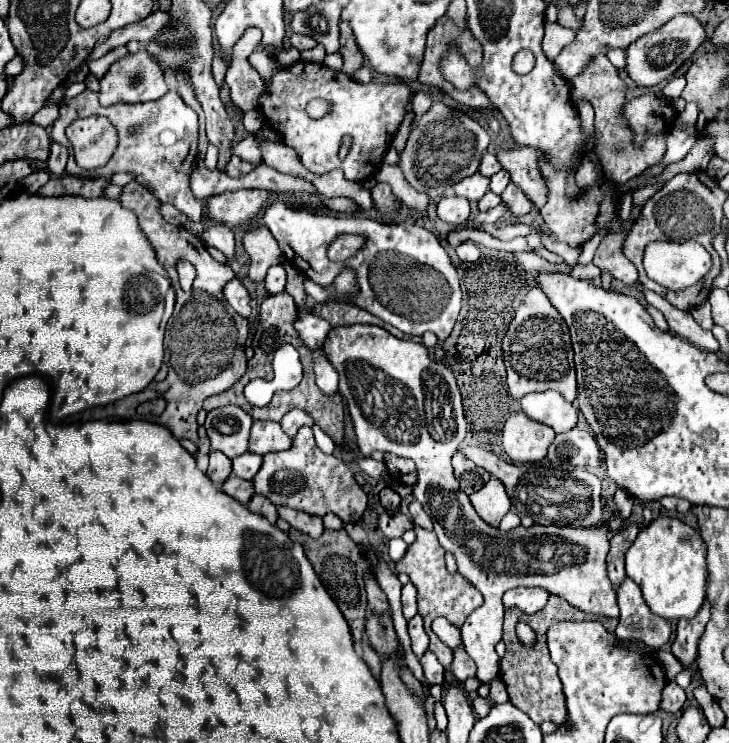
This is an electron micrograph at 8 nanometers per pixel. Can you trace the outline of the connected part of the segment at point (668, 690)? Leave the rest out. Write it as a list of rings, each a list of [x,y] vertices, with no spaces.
[[[668,681],[664,691],[662,691],[662,701],[660,701],[660,709],[668,711],[668,713],[676,713],[686,701],[686,693],[682,687],[678,687],[674,681]]]

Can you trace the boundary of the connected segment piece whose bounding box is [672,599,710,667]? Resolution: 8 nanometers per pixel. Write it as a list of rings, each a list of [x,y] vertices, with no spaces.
[[[708,599],[704,601],[704,605],[700,607],[700,611],[696,613],[696,617],[690,619],[680,619],[678,621],[678,629],[676,629],[676,639],[672,643],[672,653],[682,661],[684,667],[688,667],[694,657],[696,657],[696,645],[704,633],[706,623],[710,621],[710,605]]]

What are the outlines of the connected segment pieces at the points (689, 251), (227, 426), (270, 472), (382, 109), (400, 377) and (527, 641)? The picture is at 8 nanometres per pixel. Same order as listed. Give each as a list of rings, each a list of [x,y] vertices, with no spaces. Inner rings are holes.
[[[652,241],[644,251],[648,277],[670,291],[698,283],[706,275],[706,263],[710,263],[710,255],[706,255],[706,249],[696,241]]]
[[[228,405],[208,411],[204,427],[210,437],[212,449],[218,449],[234,459],[248,451],[248,435],[252,423],[254,419],[244,409]]]
[[[300,427],[288,451],[264,455],[264,463],[252,483],[256,493],[268,497],[274,505],[288,505],[318,517],[336,513],[342,521],[360,521],[368,507],[368,497],[356,483],[350,467],[334,455],[324,455],[316,445],[310,427]]]
[[[294,63],[292,67],[282,67],[278,71],[274,71],[274,75],[264,81],[264,91],[256,97],[256,109],[262,115],[262,123],[268,125],[272,131],[276,131],[282,137],[282,143],[292,147],[298,153],[300,163],[314,175],[326,175],[336,167],[344,169],[344,177],[348,181],[368,181],[370,177],[374,177],[374,173],[378,173],[378,169],[382,167],[384,155],[392,145],[392,139],[400,127],[400,123],[406,117],[406,105],[410,103],[410,87],[406,83],[388,83],[388,85],[380,85],[380,83],[358,83],[352,77],[348,77],[342,71],[330,69],[322,63]],[[314,97],[324,97],[332,103],[332,111],[328,115],[324,115],[322,119],[312,119],[306,115],[306,105],[310,99]],[[350,137],[352,145],[348,151],[348,157],[344,161],[338,159],[338,151],[342,145],[342,139]]]
[[[346,325],[346,327],[332,327],[328,333],[328,341],[324,343],[324,349],[328,349],[328,359],[332,361],[332,367],[340,375],[338,391],[348,403],[348,411],[354,423],[356,431],[356,443],[362,457],[372,457],[376,451],[380,453],[392,453],[406,459],[412,459],[418,465],[418,485],[402,485],[393,481],[390,485],[399,496],[404,499],[414,493],[416,501],[424,507],[424,511],[434,521],[434,531],[438,535],[440,545],[454,553],[458,571],[484,595],[482,607],[478,607],[466,623],[462,625],[462,643],[466,653],[472,657],[472,661],[478,667],[476,677],[482,683],[492,681],[498,677],[498,665],[500,657],[496,653],[496,643],[502,639],[502,595],[508,589],[514,587],[544,587],[554,595],[564,597],[570,605],[588,611],[592,615],[606,615],[618,619],[618,605],[614,587],[608,581],[606,575],[606,555],[608,555],[608,529],[590,527],[590,529],[574,529],[574,527],[558,527],[558,525],[532,525],[530,529],[516,527],[508,533],[494,529],[486,525],[474,507],[470,505],[468,495],[464,495],[456,483],[456,477],[452,473],[450,459],[458,451],[460,443],[466,437],[466,419],[462,411],[460,401],[460,389],[456,385],[454,373],[434,361],[428,353],[428,349],[412,339],[396,339],[386,329],[376,325]]]
[[[520,621],[520,625],[516,625],[516,635],[518,635],[520,643],[526,645],[526,647],[532,647],[532,645],[536,643],[536,633],[534,633],[534,629],[532,629],[528,623],[524,623],[524,621]]]

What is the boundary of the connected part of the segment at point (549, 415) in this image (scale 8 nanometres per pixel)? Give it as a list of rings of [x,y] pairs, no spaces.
[[[542,391],[542,393],[530,393],[520,399],[522,411],[532,417],[534,421],[540,421],[544,425],[550,425],[556,433],[570,431],[576,427],[578,411],[572,403],[564,401],[564,397],[556,391]]]

